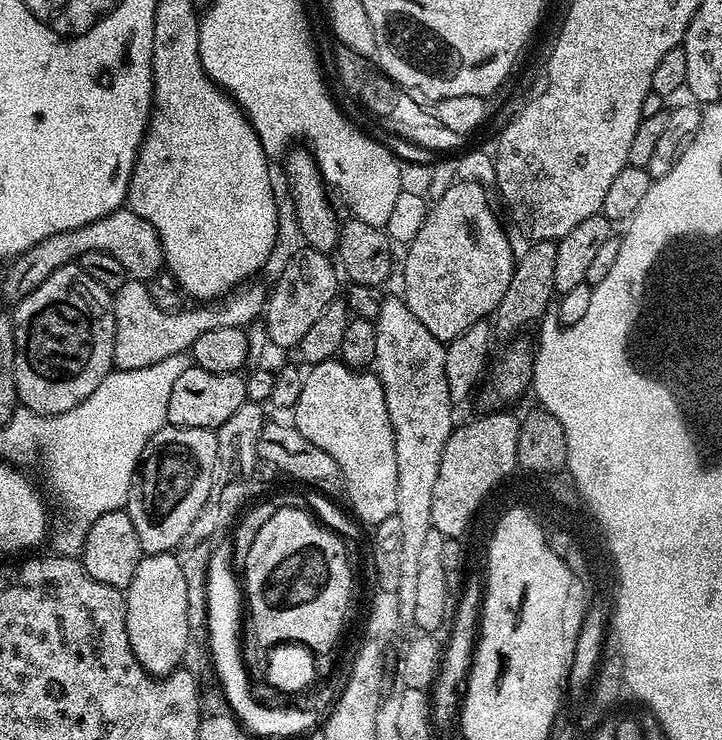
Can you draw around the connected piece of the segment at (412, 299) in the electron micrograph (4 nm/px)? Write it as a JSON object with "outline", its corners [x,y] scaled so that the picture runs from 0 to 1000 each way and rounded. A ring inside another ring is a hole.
{"outline":[[[651,243],[627,246],[612,268],[594,280],[584,308],[562,335],[557,404],[604,459],[627,459],[634,451],[651,446],[651,441],[675,434],[695,408],[715,364],[716,342],[709,342],[709,330],[691,295],[681,288],[681,276],[670,259],[675,258],[665,249]]]}

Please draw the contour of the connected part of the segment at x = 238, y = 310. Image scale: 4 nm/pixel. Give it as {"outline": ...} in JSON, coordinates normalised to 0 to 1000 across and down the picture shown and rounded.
{"outline":[[[177,377],[155,403],[161,447],[157,493],[165,500],[197,500],[224,489],[224,484],[235,484],[235,478],[260,476],[269,457],[274,457],[274,451],[285,451],[285,446],[302,446],[307,441],[342,445],[343,436],[353,427],[356,431],[368,415],[368,389],[355,382],[339,382],[303,414],[266,414],[271,416],[231,422],[216,412],[216,405],[205,391],[209,388],[201,380]]]}

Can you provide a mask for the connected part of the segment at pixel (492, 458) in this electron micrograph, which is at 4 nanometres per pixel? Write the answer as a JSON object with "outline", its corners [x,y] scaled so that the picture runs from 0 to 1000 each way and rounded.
{"outline":[[[684,554],[668,559],[650,573],[627,577],[622,595],[612,608],[607,626],[607,646],[602,647],[601,673],[597,680],[598,712],[618,727],[641,726],[654,696],[665,680],[681,665],[691,649],[698,649],[709,636],[716,636],[717,581],[722,564],[706,554]]]}

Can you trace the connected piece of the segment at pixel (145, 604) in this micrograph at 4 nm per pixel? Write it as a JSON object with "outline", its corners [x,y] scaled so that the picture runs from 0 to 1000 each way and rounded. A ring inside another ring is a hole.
{"outline":[[[213,746],[201,750],[194,758],[191,770],[186,776],[186,781],[176,792],[175,804],[175,857],[180,862],[180,878],[186,878],[186,889],[191,889],[191,895],[205,908],[206,914],[233,914],[234,909],[244,907],[256,896],[255,880],[263,876],[260,862],[260,842],[258,841],[258,776],[252,776],[252,765],[249,764],[249,751],[238,746]]]}

